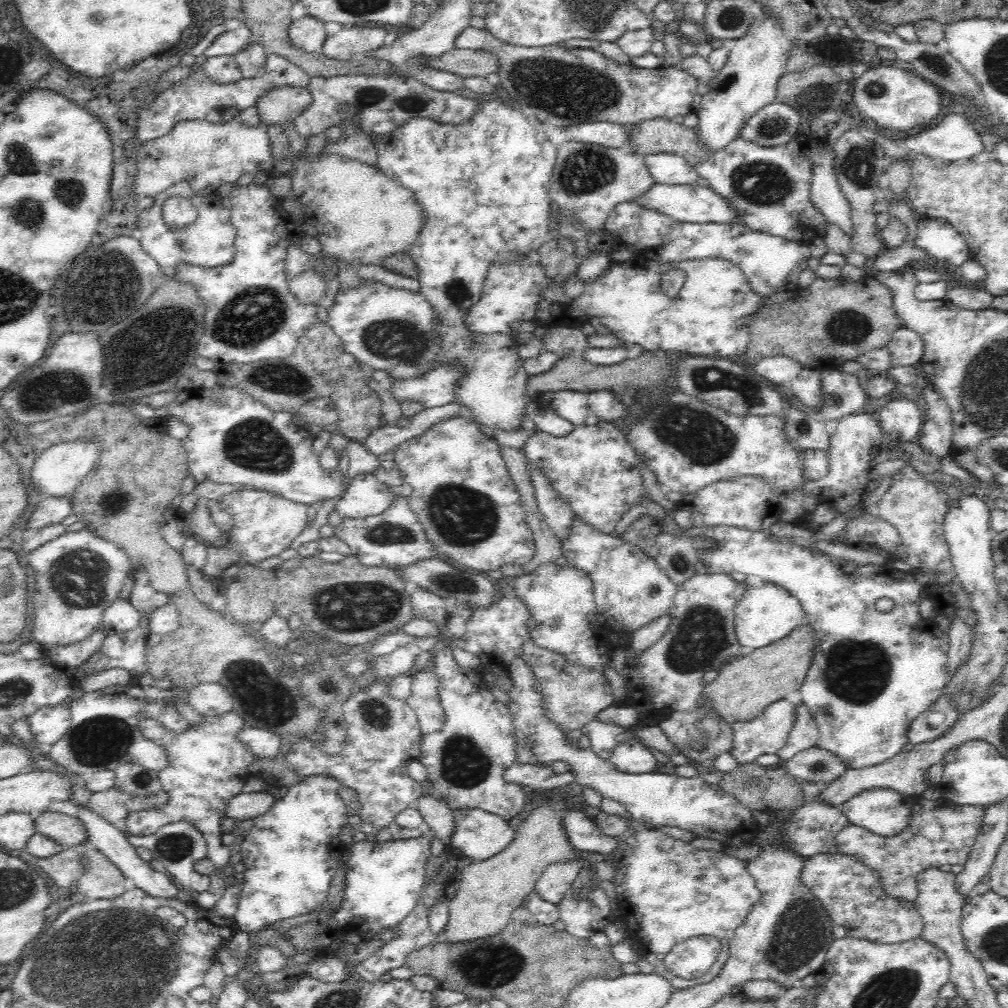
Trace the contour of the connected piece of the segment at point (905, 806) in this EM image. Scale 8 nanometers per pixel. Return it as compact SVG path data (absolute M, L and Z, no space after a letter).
M889 788L864 790L841 806L850 825L882 837L898 834L911 817L912 796Z

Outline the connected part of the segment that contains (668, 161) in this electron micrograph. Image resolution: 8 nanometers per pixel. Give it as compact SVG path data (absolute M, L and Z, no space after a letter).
M652 154L645 163L655 184L686 185L695 183L698 171L675 154Z

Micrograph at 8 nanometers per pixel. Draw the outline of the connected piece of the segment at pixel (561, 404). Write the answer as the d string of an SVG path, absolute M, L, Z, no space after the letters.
M559 391L552 398L551 410L557 416L570 423L572 427L585 425L589 416L589 407L586 393L579 391Z

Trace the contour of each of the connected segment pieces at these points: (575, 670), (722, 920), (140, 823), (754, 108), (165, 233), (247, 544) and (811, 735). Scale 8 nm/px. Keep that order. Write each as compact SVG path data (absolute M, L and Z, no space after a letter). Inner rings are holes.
M531 638L524 642L522 648L524 660L529 666L532 666L538 679L538 689L544 695L548 717L560 725L565 731L582 728L586 723L593 721L598 716L598 712L606 710L612 704L617 702L613 699L610 684L606 678L602 679L596 671L576 667L575 664L568 664L563 656L550 650L542 650L536 646Z
M602 800L602 811L610 816L617 816L625 820L632 828L633 834L624 842L619 843L617 849L607 858L616 868L615 880L618 901L630 910L631 922L638 947L641 948L645 960L654 966L653 973L667 978L674 990L690 990L702 984L708 984L718 978L730 956L729 947L740 929L744 925L752 908L760 901L760 891L756 889L754 879L748 873L748 861L740 861L726 852L715 852L704 849L694 849L689 843L689 838L672 839L657 828L651 828L642 821L630 817L627 810L613 800ZM694 936L714 936L720 943L720 950L708 974L702 978L685 981L683 978L672 974L665 965L665 956L676 944L693 938Z
M235 710L212 718L204 717L204 722L202 726L189 726L182 734L176 734L168 732L159 722L141 716L140 727L144 736L162 746L164 754L167 754L169 763L157 771L157 775L168 800L162 810L130 814L126 827L130 833L141 835L153 833L168 823L190 822L208 841L207 858L219 870L224 870L234 860L230 856L229 847L221 843L223 834L219 822L224 818L228 800L242 792L243 784L250 775L247 766L257 758L244 743L235 738L245 724Z
M766 16L762 23L752 22L744 38L734 42L726 67L712 76L708 87L703 88L697 111L697 141L708 154L716 154L740 138L740 132L756 112L775 101L775 84L785 72L792 50L792 41L784 36L779 22Z
M185 180L180 184L171 186L168 192L165 191L158 197L154 197L151 207L138 213L136 224L142 232L139 243L154 258L160 266L160 270L168 278L171 278L175 266L182 261L206 268L214 268L215 266L228 264L235 251L236 229L232 224L231 211L224 209L219 199L207 198L192 192ZM168 196L189 198L193 202L194 208L196 208L196 220L180 232L174 232L164 224L161 206L164 206L164 201Z
M244 488L224 494L217 503L213 503L213 508L224 510L232 518L230 530L220 532L218 538L207 546L207 557L201 573L214 580L226 574L228 568L242 564L258 566L258 563L272 556L280 556L309 525L308 505L266 490Z
M803 701L798 702L795 704L795 721L790 729L786 744L777 754L782 760L790 760L801 750L816 747L818 737L817 724L810 709Z

